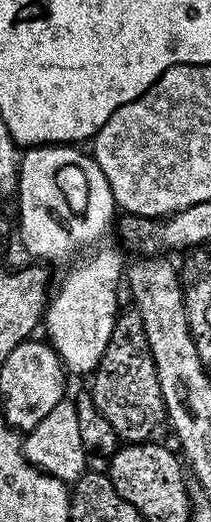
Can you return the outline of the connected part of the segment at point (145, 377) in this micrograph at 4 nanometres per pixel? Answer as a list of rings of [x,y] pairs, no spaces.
[[[125,310],[118,313],[118,319],[105,347],[104,356],[93,373],[95,381],[89,385],[91,397],[97,402],[101,414],[105,414],[117,430],[120,441],[141,444],[152,439],[151,436],[165,424],[165,409],[161,390],[157,382],[157,370],[149,342],[145,338],[143,320],[138,311]]]

